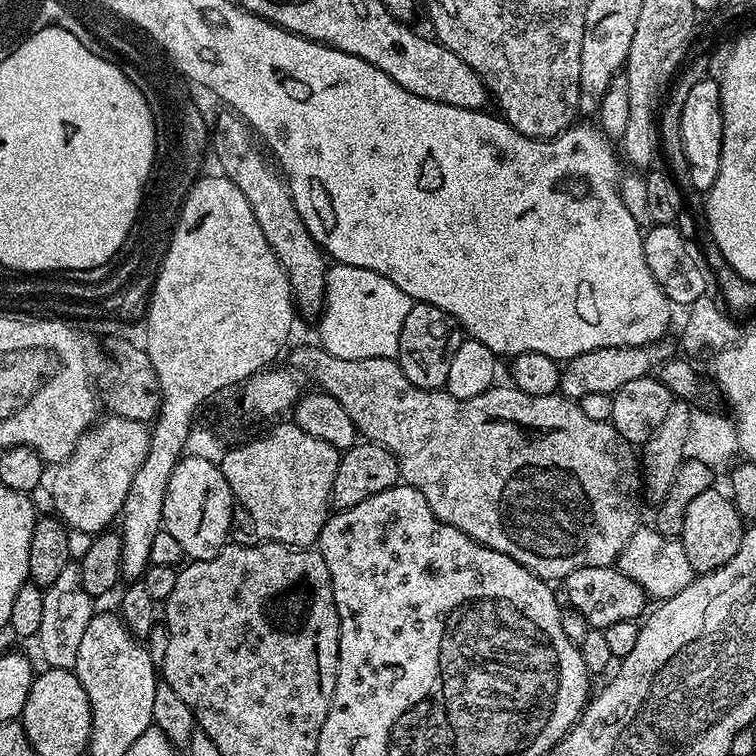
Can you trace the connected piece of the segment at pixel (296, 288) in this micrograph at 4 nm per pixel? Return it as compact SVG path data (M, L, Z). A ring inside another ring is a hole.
M231 110L216 120L210 128L210 152L216 155L220 163L219 171L228 177L238 190L250 202L250 210L254 210L254 218L266 234L266 242L270 250L278 258L278 262L286 270L286 278L292 287L292 298L297 313L304 316L319 317L324 310L324 287L328 281L328 268L325 253L314 242L314 238L306 230L302 218L292 201L285 177L274 167L273 161L262 151L257 137L251 128Z

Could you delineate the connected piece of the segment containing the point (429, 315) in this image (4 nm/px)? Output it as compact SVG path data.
M413 303L410 313L403 322L399 350L396 355L397 363L412 385L420 389L437 391L447 383L450 364L464 339L461 333L452 334L453 330L456 330L455 320L440 307Z

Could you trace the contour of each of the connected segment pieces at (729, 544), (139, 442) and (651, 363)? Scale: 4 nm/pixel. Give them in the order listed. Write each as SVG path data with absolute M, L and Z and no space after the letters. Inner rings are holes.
M715 487L707 488L690 506L686 506L686 518L682 522L682 534L678 537L680 545L686 550L686 558L690 562L693 573L717 572L734 554L738 554L738 546L742 546L742 538L746 531L736 505L727 495L716 492Z
M111 414L105 417L104 421L101 419L80 435L80 441L74 446L68 459L55 469L56 477L52 480L52 504L56 507L53 508L55 515L59 516L69 529L77 528L89 534L99 534L117 523L120 513L124 510L126 490L130 490L134 474L138 474L138 468L142 466L142 462L146 462L150 441L150 428L145 421Z
M661 338L642 346L599 348L583 352L563 365L559 391L569 400L577 402L586 394L611 394L626 386L626 382L634 382L634 378L653 375L661 364L673 359L673 356L672 344L668 338Z

